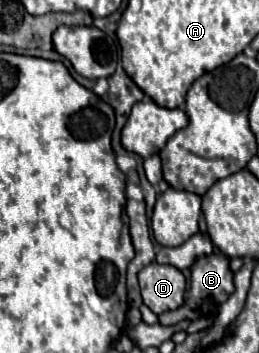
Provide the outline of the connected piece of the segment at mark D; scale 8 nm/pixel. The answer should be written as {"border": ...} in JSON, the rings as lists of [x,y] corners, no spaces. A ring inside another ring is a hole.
{"border":[[[150,263],[140,271],[138,279],[144,305],[148,305],[156,315],[182,305],[186,279],[176,267]]]}

